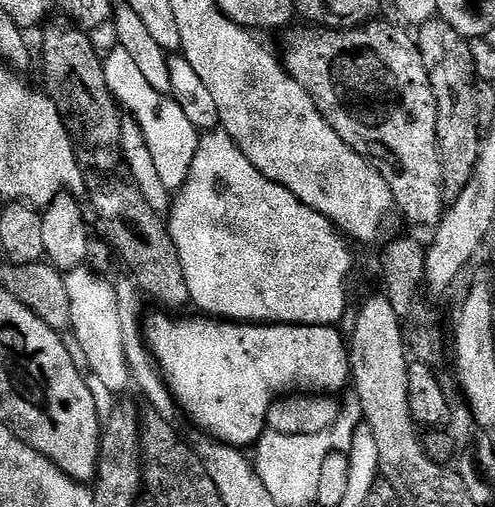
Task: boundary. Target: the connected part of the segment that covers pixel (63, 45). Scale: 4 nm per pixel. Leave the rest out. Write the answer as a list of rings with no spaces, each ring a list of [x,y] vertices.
[[[66,18],[52,19],[42,32],[43,76],[47,79],[45,91],[59,107],[70,131],[77,136],[79,132],[80,138],[99,152],[118,149],[125,116],[119,101],[109,90],[103,69],[104,57],[101,52],[99,56],[94,42],[87,37],[90,35]]]

